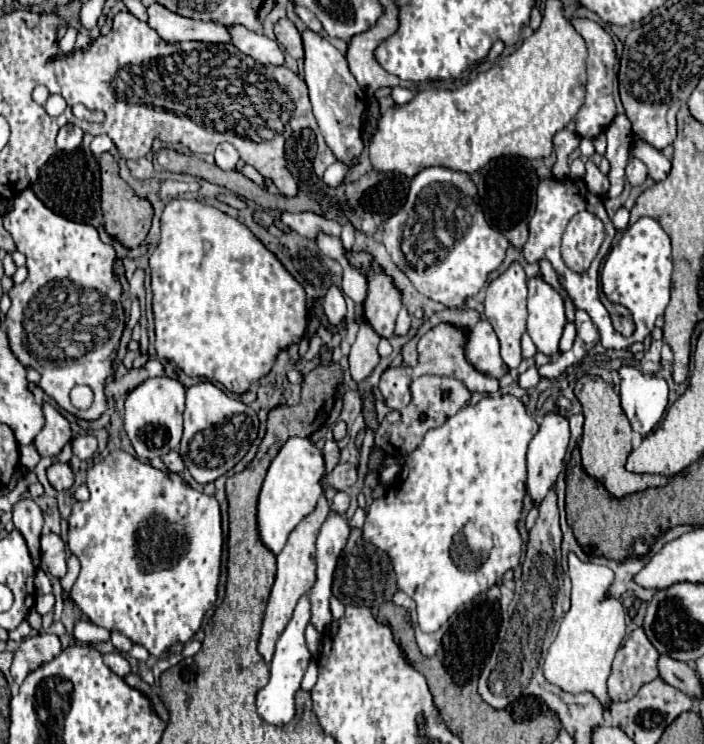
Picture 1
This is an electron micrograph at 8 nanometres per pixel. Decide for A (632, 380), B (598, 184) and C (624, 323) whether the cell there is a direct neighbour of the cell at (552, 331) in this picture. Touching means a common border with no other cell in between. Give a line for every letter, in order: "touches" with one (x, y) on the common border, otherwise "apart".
A: apart
B: apart
C: apart

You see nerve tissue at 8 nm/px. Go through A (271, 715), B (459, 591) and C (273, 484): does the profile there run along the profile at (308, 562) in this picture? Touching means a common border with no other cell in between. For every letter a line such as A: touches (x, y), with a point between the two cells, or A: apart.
A: touches (285, 627)
B: apart
C: touches (298, 523)

